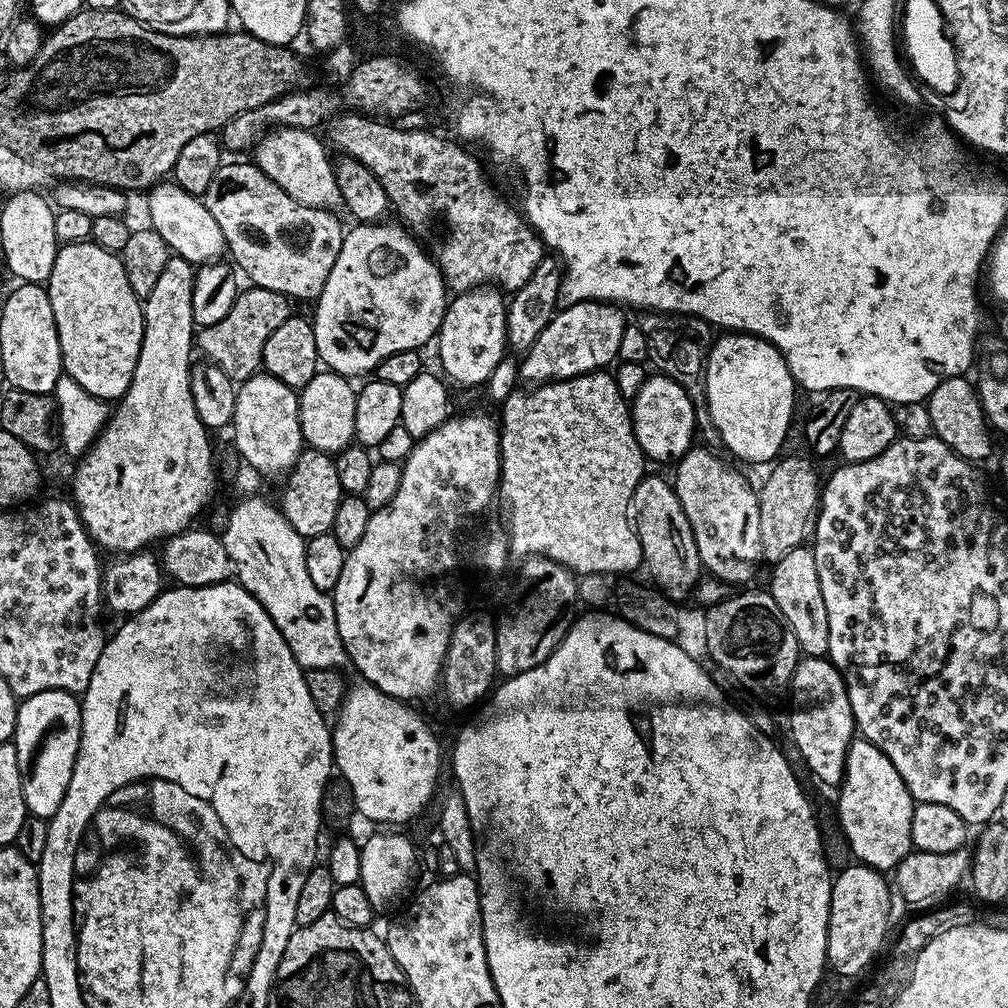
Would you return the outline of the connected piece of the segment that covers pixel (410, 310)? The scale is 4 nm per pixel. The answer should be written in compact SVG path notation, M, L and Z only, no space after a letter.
M357 223L352 226L356 228L349 227L345 231L334 270L330 270L330 278L326 278L326 286L314 304L316 316L312 329L319 363L349 378L357 378L363 372L371 373L390 354L398 354L398 350L423 349L423 344L439 333L450 299L444 275L424 245L403 223L388 223Z

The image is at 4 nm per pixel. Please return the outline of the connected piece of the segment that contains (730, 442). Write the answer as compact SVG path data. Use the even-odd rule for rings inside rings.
M725 331L712 341L704 381L707 408L720 435L720 444L728 447L738 459L749 460L752 464L767 465L775 461L788 436L792 407L798 393L798 385L784 361L784 353L760 336Z

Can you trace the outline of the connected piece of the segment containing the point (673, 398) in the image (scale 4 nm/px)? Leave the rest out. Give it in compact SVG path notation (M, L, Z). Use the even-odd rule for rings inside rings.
M649 375L642 390L638 390L635 400L630 404L632 433L649 461L679 462L686 455L689 448L693 447L694 437L698 432L696 409L686 390L678 382L674 382L669 376Z

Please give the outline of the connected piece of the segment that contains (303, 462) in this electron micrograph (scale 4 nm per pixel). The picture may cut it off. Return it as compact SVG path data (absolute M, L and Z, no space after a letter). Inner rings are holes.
M305 447L283 481L285 484L280 492L278 507L300 536L307 538L332 530L334 514L338 511L340 499L346 495L339 484L335 464L335 459L329 453Z

